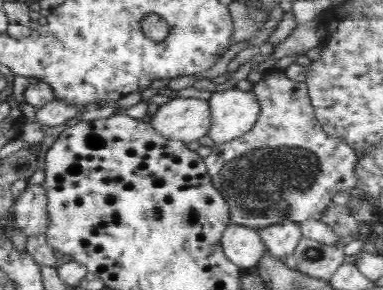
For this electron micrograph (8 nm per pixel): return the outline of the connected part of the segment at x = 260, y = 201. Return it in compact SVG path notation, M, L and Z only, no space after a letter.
M274 68L254 84L253 90L262 102L262 112L254 128L233 140L213 144L210 155L204 158L213 185L226 197L235 224L261 228L285 219L297 222L319 219L337 191L355 188L351 165L356 150L323 132L314 112L308 85L291 80L285 72L286 69Z

